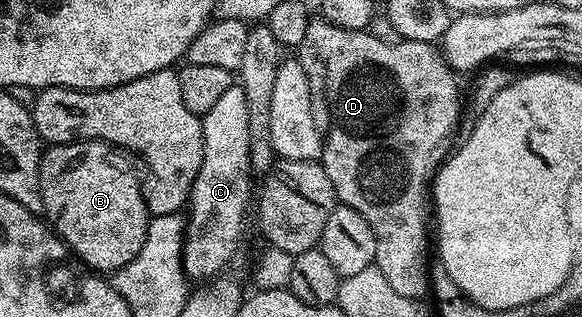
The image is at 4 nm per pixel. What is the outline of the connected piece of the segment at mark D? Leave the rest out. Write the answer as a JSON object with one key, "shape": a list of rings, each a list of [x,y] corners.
{"shape":[[[321,16],[312,17],[309,28],[305,28],[305,40],[301,40],[301,44],[297,48],[297,57],[301,68],[305,68],[305,76],[309,76],[309,88],[312,95],[323,97],[323,106],[321,102],[321,110],[327,113],[327,126],[325,122],[325,133],[323,134],[323,156],[322,164],[325,168],[325,176],[329,176],[329,180],[333,184],[335,189],[336,199],[342,205],[353,208],[353,212],[361,212],[361,217],[365,220],[365,224],[369,224],[369,228],[373,228],[373,236],[377,240],[377,248],[375,249],[374,265],[378,266],[379,271],[385,276],[385,280],[389,280],[389,284],[397,292],[401,292],[401,296],[406,298],[414,298],[416,300],[423,300],[423,297],[428,297],[429,294],[429,261],[427,262],[427,214],[429,218],[429,191],[433,186],[433,179],[440,166],[443,165],[445,159],[448,157],[449,149],[447,145],[450,144],[451,138],[453,142],[453,135],[456,133],[459,124],[459,115],[461,113],[461,94],[459,98],[459,82],[457,79],[456,71],[452,70],[446,58],[443,56],[442,49],[438,45],[429,42],[408,42],[406,40],[399,41],[397,43],[386,43],[383,40],[379,40],[377,36],[371,34],[367,30],[346,30],[345,28],[337,28],[337,24],[327,22]]]}

